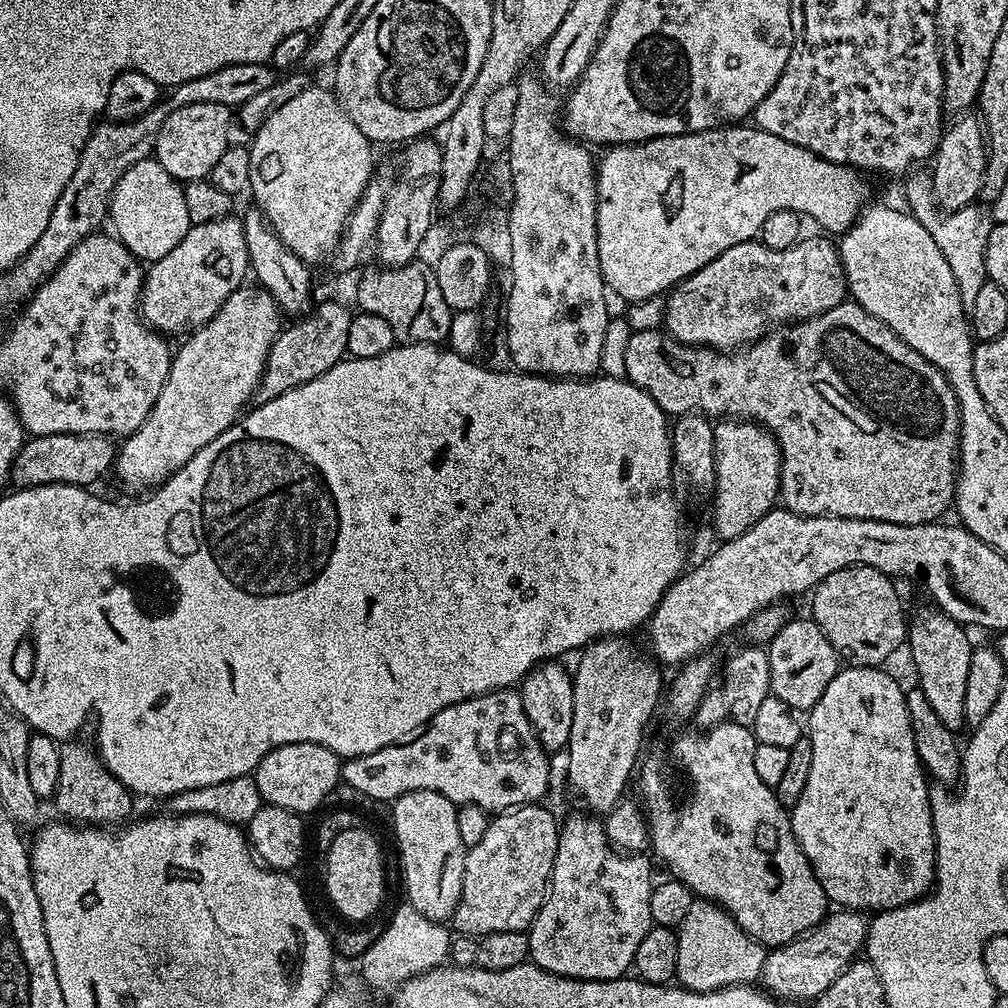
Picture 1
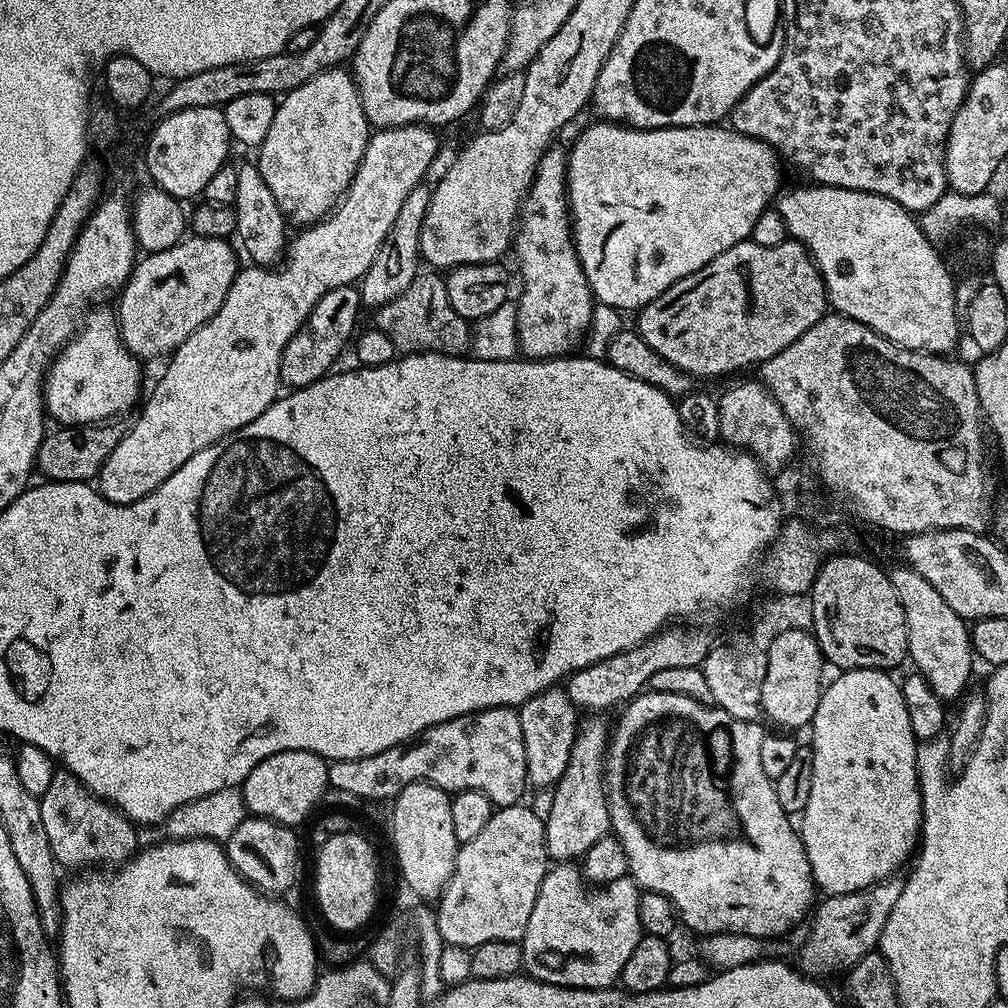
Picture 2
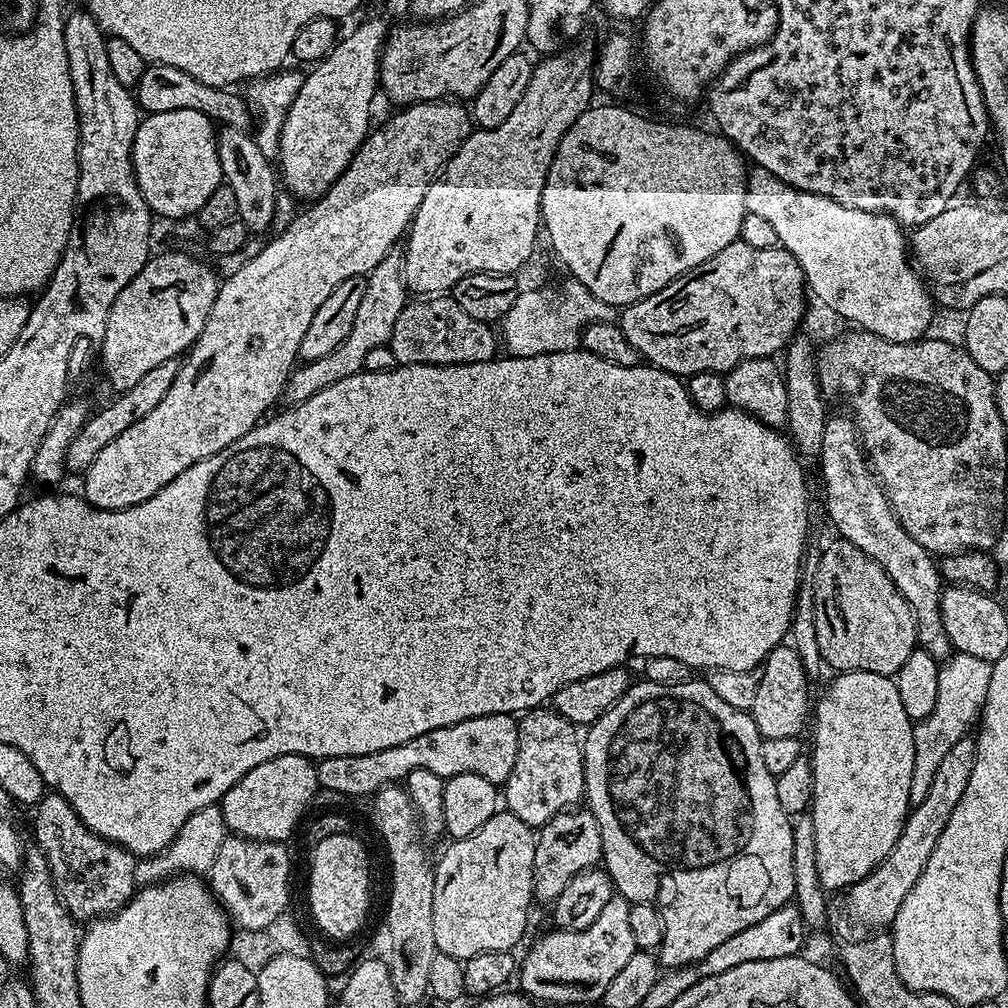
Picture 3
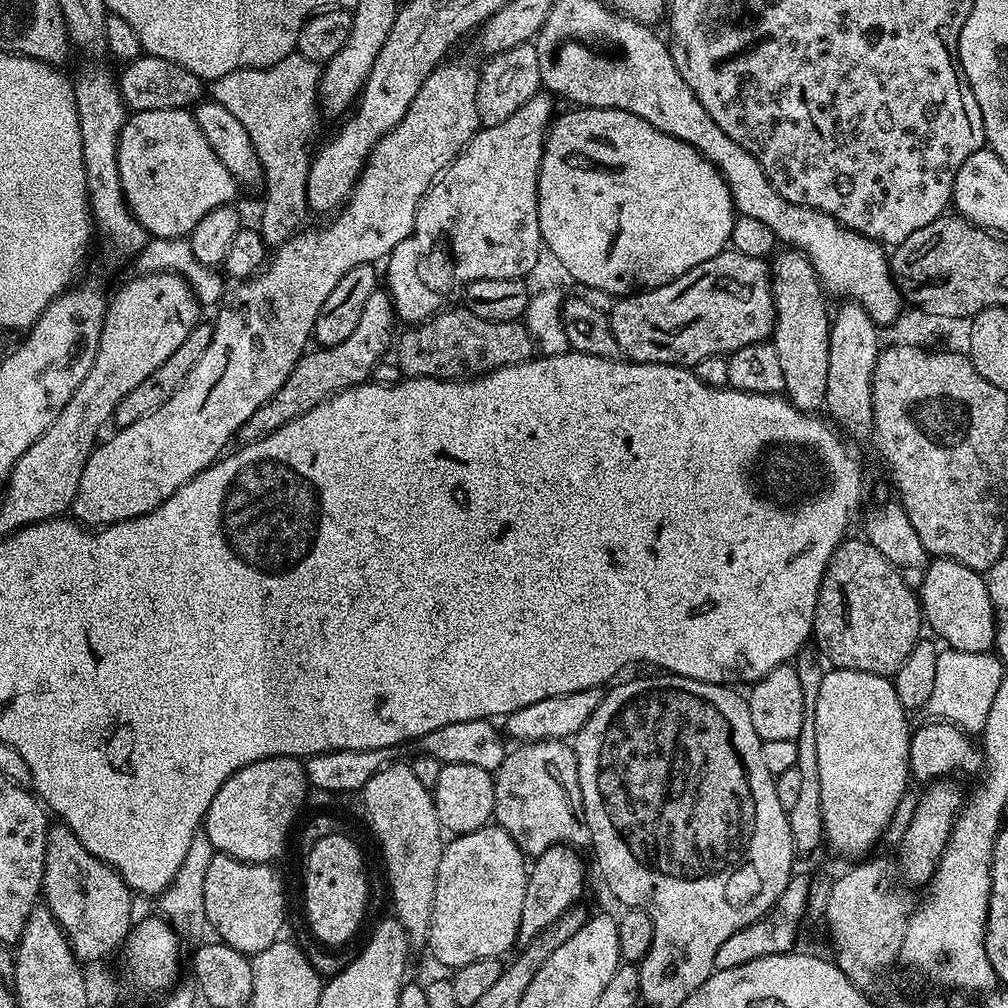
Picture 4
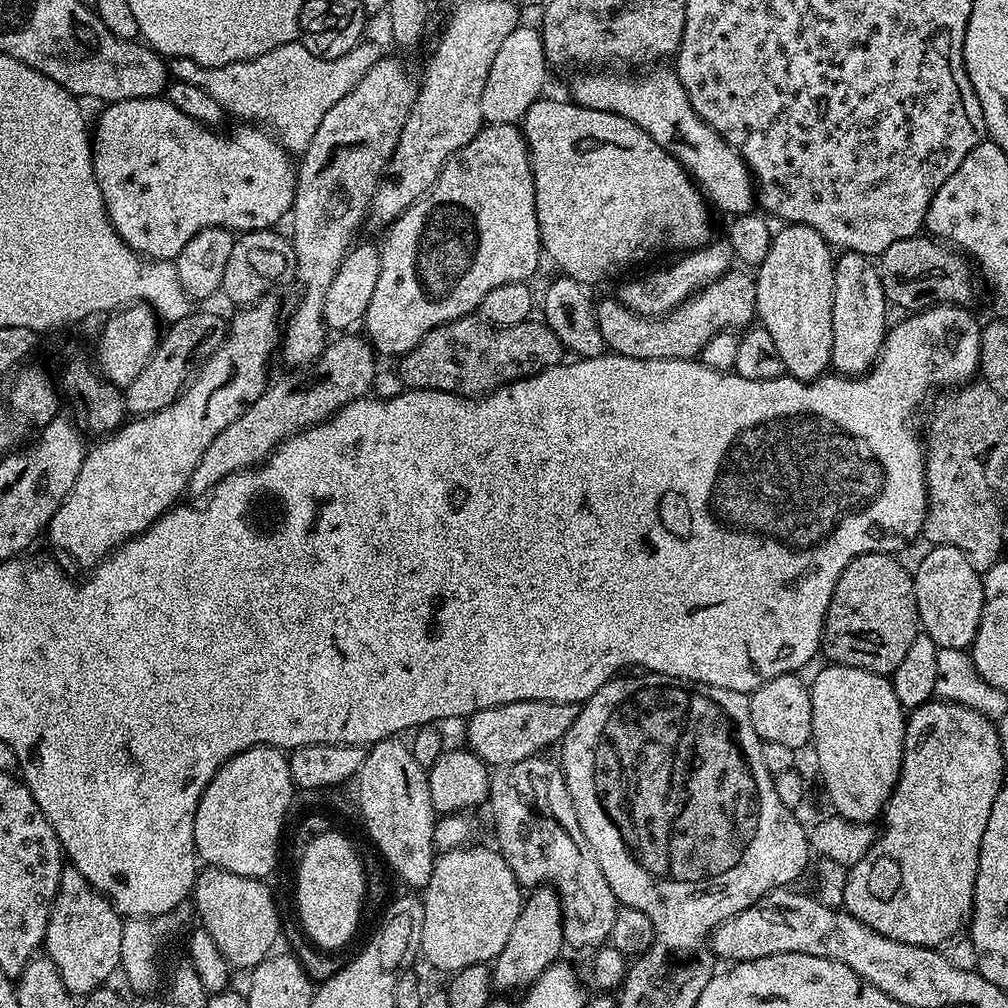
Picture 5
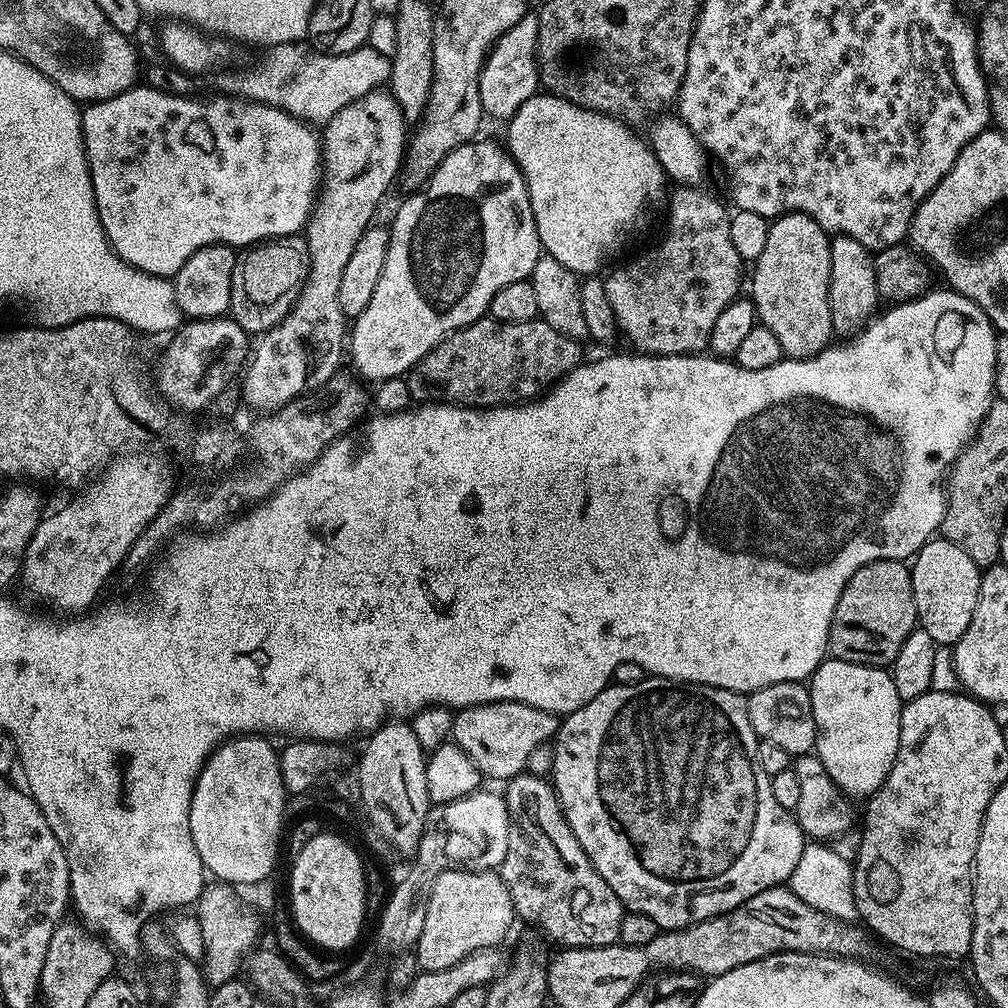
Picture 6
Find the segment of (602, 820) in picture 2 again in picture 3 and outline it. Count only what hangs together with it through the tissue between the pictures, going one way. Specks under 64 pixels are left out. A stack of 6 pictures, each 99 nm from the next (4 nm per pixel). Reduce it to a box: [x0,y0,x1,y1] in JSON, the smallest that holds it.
[534,810,602,902]

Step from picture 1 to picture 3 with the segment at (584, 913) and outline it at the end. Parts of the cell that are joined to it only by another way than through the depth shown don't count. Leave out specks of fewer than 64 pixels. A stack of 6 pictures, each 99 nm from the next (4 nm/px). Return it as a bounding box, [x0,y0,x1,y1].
[518,894,638,1004]

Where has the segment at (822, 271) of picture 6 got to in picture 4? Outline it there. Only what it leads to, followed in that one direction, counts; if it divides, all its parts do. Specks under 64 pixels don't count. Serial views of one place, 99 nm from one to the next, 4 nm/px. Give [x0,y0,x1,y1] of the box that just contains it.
[770,250,830,414]

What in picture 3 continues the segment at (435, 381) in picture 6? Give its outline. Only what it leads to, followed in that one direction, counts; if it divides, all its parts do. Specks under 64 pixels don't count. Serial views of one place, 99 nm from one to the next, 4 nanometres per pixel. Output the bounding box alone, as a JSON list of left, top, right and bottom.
[388,294,498,365]

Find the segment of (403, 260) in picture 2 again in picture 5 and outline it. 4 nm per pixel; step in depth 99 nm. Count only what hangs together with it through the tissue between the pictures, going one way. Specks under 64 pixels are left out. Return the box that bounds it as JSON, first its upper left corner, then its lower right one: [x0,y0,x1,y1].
[187,334,378,497]

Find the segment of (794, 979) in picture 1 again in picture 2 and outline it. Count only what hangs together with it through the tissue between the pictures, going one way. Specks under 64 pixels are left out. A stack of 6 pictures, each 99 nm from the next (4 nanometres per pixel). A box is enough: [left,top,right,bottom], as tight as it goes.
[799,878,904,978]

